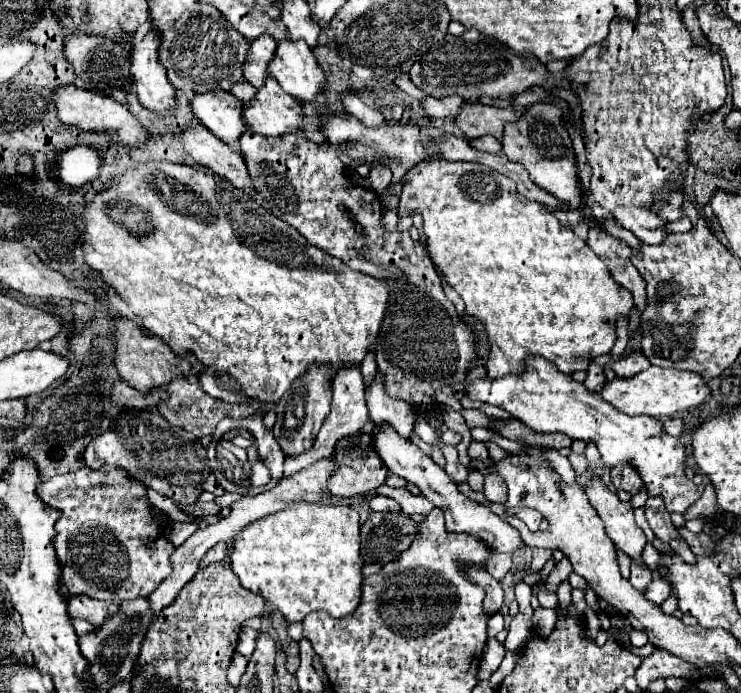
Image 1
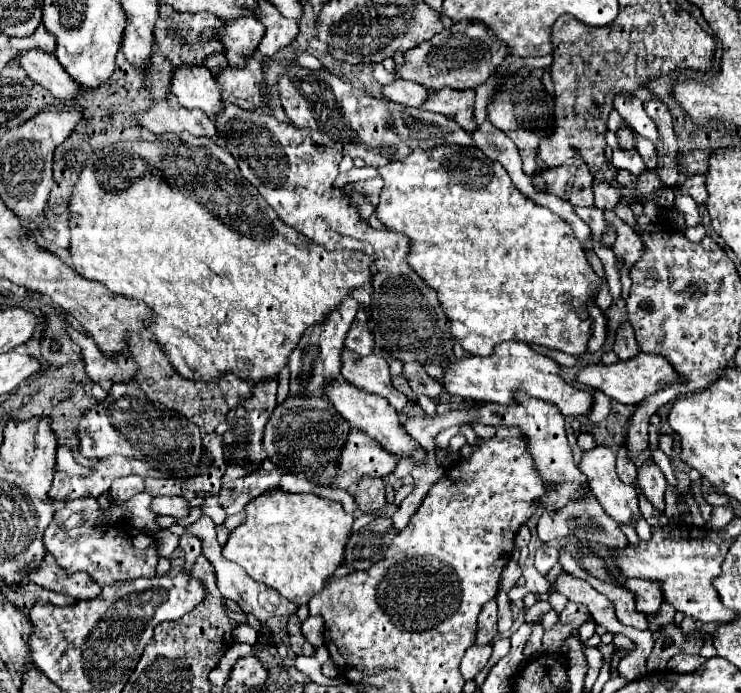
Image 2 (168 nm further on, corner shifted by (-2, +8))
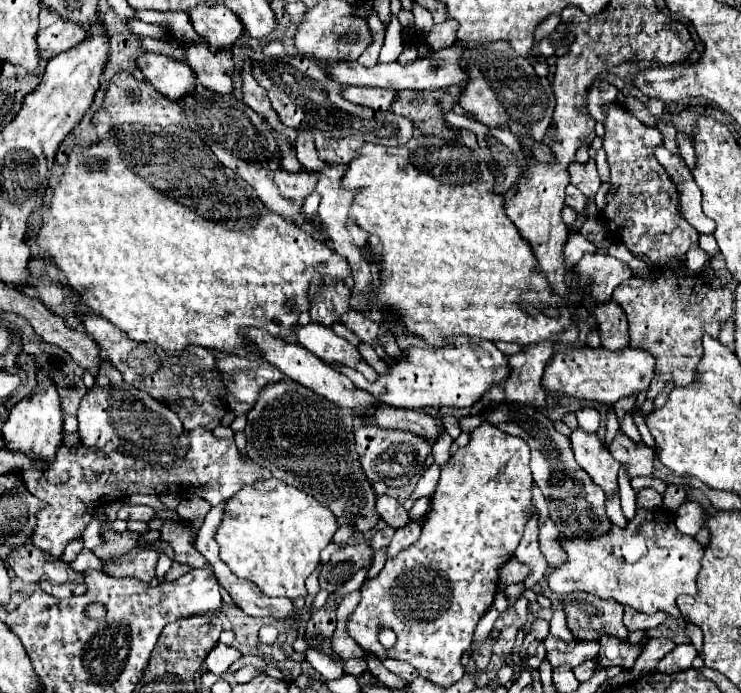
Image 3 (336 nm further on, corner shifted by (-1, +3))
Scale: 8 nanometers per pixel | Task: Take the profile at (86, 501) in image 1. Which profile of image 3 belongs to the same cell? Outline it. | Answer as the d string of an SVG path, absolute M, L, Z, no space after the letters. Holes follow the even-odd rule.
M80 551L78 557L70 563L70 567L76 571L76 573L82 573L86 569L98 569L102 571L102 561L92 553L92 551Z

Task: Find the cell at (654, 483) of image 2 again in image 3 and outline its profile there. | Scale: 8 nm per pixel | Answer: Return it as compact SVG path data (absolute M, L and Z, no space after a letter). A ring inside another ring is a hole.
M618 431L608 449L622 465L626 465L628 477L642 477L654 473L654 451L644 443L636 443Z

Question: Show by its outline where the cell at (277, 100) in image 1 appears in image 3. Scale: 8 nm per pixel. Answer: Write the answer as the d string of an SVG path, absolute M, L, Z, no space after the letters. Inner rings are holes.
M198 37L188 45L186 63L192 67L192 71L198 77L198 83L210 91L232 95L234 91L234 59L230 51L218 51L212 53L208 49L208 43Z

